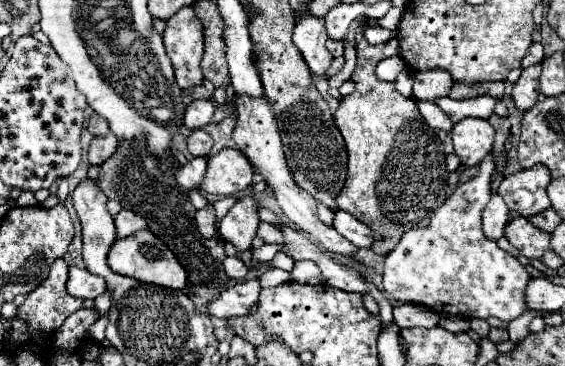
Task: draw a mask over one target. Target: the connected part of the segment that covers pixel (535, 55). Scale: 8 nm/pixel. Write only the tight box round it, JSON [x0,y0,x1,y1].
[523,43,543,67]

